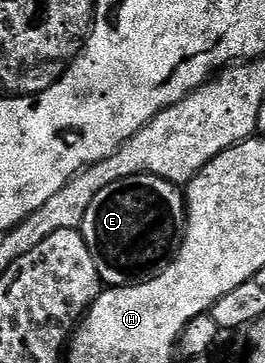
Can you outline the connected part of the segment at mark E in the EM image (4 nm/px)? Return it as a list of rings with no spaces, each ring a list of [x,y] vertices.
[[[133,174],[121,178],[108,184],[108,188],[100,188],[100,192],[92,196],[92,204],[88,204],[82,217],[80,233],[88,244],[88,252],[92,252],[96,272],[103,283],[110,288],[132,286],[153,274],[164,272],[164,268],[168,268],[178,255],[182,235],[186,233],[186,195],[175,183],[155,174]]]

